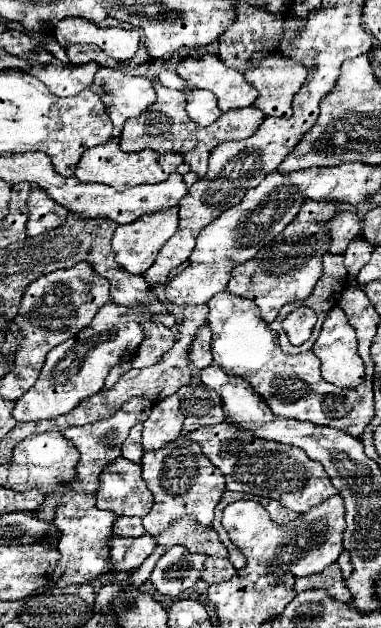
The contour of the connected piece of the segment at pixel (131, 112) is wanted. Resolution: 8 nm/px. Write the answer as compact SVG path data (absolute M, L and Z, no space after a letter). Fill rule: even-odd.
M100 68L94 76L92 88L102 98L106 114L110 114L114 138L120 136L128 118L136 118L156 102L156 90L148 78L126 76L124 72L112 68Z

